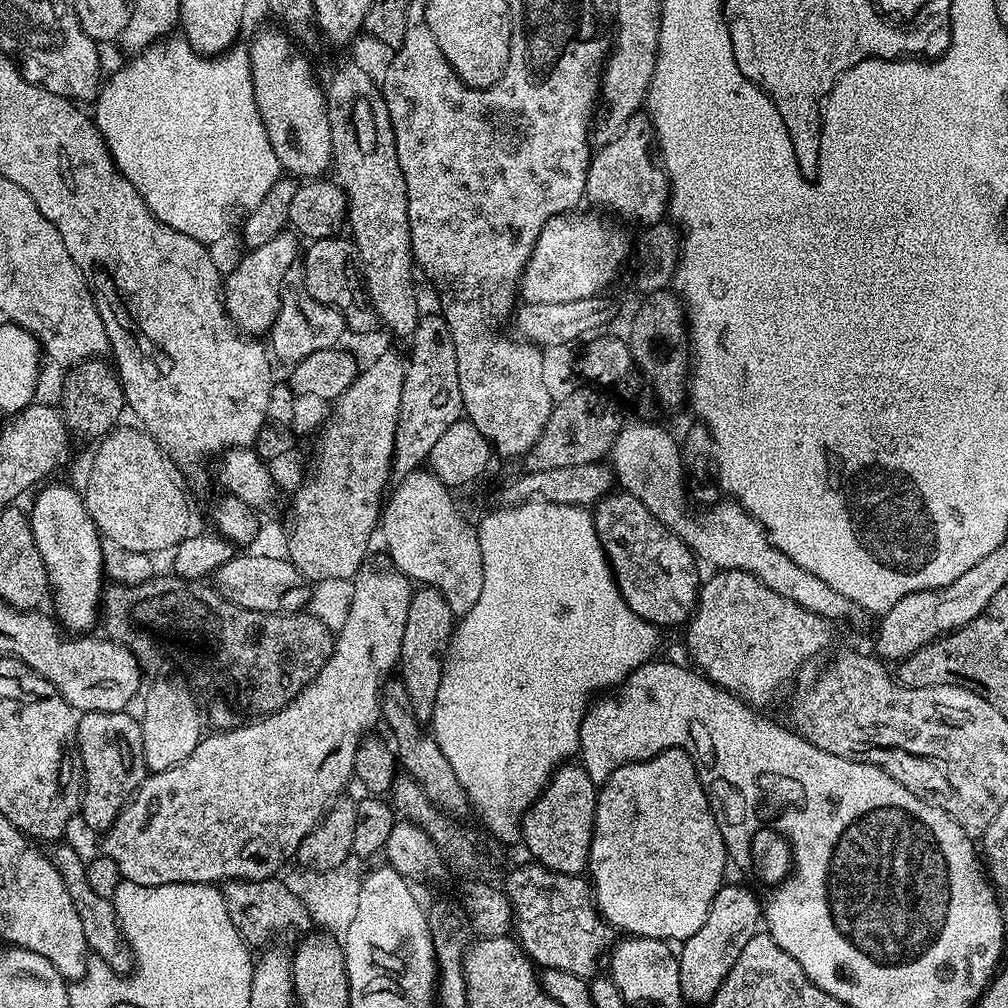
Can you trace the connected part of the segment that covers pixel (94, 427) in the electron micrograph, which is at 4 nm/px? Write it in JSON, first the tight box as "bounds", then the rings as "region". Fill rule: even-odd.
{"bounds":[58,358,126,442],"region":[[[104,358],[83,360],[80,364],[71,365],[64,374],[64,385],[62,386],[58,407],[64,421],[68,423],[69,433],[76,435],[77,432],[80,436],[89,436],[92,442],[99,441],[107,436],[113,428],[121,423],[120,415],[126,412],[124,387],[120,384],[120,376],[117,374],[115,367]]]}

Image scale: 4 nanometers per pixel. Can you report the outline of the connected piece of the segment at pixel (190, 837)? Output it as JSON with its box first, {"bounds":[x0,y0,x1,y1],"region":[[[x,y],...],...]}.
{"bounds":[102,566,414,888],"region":[[[386,566],[386,568],[372,568],[369,567],[367,570],[361,571],[359,575],[355,577],[354,583],[351,585],[352,590],[352,601],[349,606],[349,614],[346,616],[345,625],[335,633],[334,639],[332,641],[332,653],[330,654],[330,658],[324,663],[322,666],[322,670],[318,670],[318,674],[314,677],[313,680],[308,683],[305,688],[300,691],[300,693],[293,698],[293,700],[288,701],[287,704],[276,709],[275,712],[265,715],[263,718],[260,718],[260,721],[257,724],[244,724],[239,728],[239,726],[233,726],[227,730],[216,730],[211,734],[213,736],[205,735],[198,742],[198,746],[195,750],[190,754],[190,758],[186,758],[181,764],[178,766],[174,766],[170,770],[162,770],[161,772],[151,773],[145,779],[144,783],[140,785],[139,788],[136,789],[131,800],[125,804],[124,809],[118,814],[118,818],[115,822],[112,823],[112,827],[108,829],[107,832],[103,833],[102,836],[102,852],[103,855],[109,856],[118,864],[118,870],[121,871],[124,880],[129,880],[130,882],[134,882],[138,886],[150,886],[151,888],[157,888],[158,886],[166,886],[167,884],[211,884],[213,886],[219,885],[221,882],[227,882],[229,880],[270,880],[273,879],[277,875],[276,872],[280,867],[283,866],[284,863],[289,859],[290,861],[295,857],[296,851],[298,850],[298,846],[301,842],[304,841],[308,835],[315,830],[317,824],[323,820],[324,815],[328,813],[329,808],[332,807],[333,804],[336,803],[337,800],[341,799],[344,787],[347,786],[348,783],[353,783],[354,775],[353,772],[355,770],[355,754],[359,750],[359,746],[366,739],[366,733],[368,731],[367,728],[372,728],[378,721],[381,719],[380,714],[380,685],[384,683],[385,680],[389,679],[390,673],[388,672],[397,667],[400,663],[400,651],[402,650],[402,634],[406,631],[406,614],[410,614],[410,602],[412,601],[412,593],[414,591],[413,581],[408,579],[400,571],[397,571],[396,568],[392,566]]]}

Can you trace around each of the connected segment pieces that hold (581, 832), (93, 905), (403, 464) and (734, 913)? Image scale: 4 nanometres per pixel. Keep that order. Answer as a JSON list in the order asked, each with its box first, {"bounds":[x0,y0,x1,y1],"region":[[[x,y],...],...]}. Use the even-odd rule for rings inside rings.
[{"bounds":[521,762,598,875],"region":[[[566,762],[556,769],[547,787],[521,820],[521,839],[535,863],[556,873],[572,875],[581,875],[587,869],[597,791],[598,786],[586,774],[583,765]]]},{"bounds":[50,842,134,974],"region":[[[60,842],[53,848],[56,849],[50,852],[52,865],[58,870],[58,874],[62,874],[62,882],[66,882],[66,890],[70,890],[70,898],[74,902],[74,910],[78,910],[78,918],[82,921],[82,934],[86,934],[91,955],[103,961],[118,974],[131,973],[134,968],[132,950],[124,939],[124,931],[120,929],[118,914],[111,899],[102,898],[97,891],[90,888],[90,881],[87,878],[88,865],[80,860],[68,843]]]},{"bounds":[392,315,464,481],"region":[[[421,315],[418,326],[410,337],[410,344],[412,349],[408,354],[406,352],[405,384],[402,386],[401,408],[392,455],[392,476],[397,481],[419,469],[427,461],[430,450],[434,450],[434,442],[438,442],[438,438],[442,438],[442,434],[446,434],[446,430],[450,430],[450,426],[454,426],[454,422],[464,416],[462,390],[458,390],[458,358],[443,315]]]},{"bounds":[678,886,762,1005],"region":[[[722,886],[710,906],[710,914],[706,914],[706,922],[702,927],[690,934],[679,945],[678,957],[681,972],[681,994],[690,1005],[707,1005],[714,994],[724,984],[726,974],[738,962],[742,950],[746,950],[746,942],[758,934],[756,927],[762,924],[762,900],[748,888],[728,888]]]}]

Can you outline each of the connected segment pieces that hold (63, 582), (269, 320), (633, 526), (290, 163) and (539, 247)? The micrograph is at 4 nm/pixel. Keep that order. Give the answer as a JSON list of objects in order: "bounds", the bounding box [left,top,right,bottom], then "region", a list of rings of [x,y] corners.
[{"bounds":[30,484,106,634],"region":[[[47,484],[35,493],[36,501],[30,507],[34,542],[46,566],[50,600],[56,603],[55,619],[69,633],[84,634],[95,629],[92,628],[95,624],[97,627],[102,612],[102,597],[106,587],[100,545],[102,537],[94,518],[90,518],[86,510],[83,495],[77,489],[75,492],[68,484]]]},{"bounds":[223,230,302,338],"region":[[[285,230],[270,238],[265,245],[245,251],[236,269],[223,277],[224,309],[241,332],[256,338],[261,335],[259,332],[267,333],[275,324],[276,316],[280,313],[280,291],[284,289],[286,270],[297,263],[301,252],[302,244],[296,232]]]},{"bounds":[594,490,702,630],"region":[[[623,490],[613,491],[595,505],[594,519],[596,533],[626,606],[664,630],[675,624],[687,625],[696,610],[702,585],[702,575],[696,569],[698,561],[692,551],[662,526],[638,498]]]},{"bounds":[248,28,332,178],"region":[[[268,28],[258,33],[248,48],[254,98],[281,169],[296,178],[320,178],[332,168],[326,92],[316,81],[311,62],[296,49],[297,41],[287,31],[279,31]]]},{"bounds":[518,215,634,303],"region":[[[576,215],[552,216],[546,226],[542,226],[542,234],[538,234],[528,265],[520,275],[518,292],[523,303],[575,302],[601,295],[607,284],[615,282],[620,267],[627,260],[629,263],[634,252],[634,240],[619,228],[619,223],[603,215]]]}]

